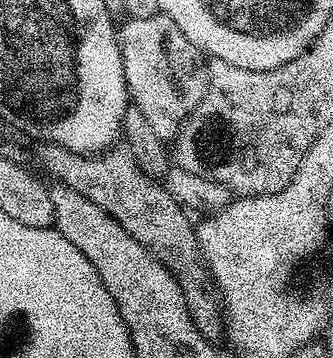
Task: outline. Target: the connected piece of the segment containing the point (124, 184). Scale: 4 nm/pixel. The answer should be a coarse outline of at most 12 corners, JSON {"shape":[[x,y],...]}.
{"shape":[[40,143],[59,184],[106,211],[180,285],[205,339],[222,298],[194,221],[127,147]]}

